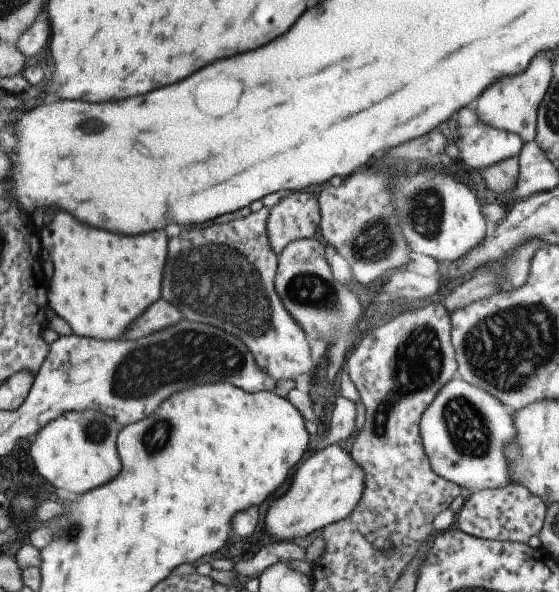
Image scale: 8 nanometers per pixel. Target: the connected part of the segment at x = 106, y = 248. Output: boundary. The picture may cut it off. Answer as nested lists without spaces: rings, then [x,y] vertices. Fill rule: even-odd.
[[[56,213],[40,233],[42,247],[50,253],[54,275],[47,279],[45,298],[56,316],[60,316],[72,329],[72,334],[108,341],[120,340],[130,323],[144,313],[160,297],[160,281],[166,259],[166,235],[164,231],[152,231],[136,237],[120,237],[116,233],[92,229],[76,223],[68,213]]]

